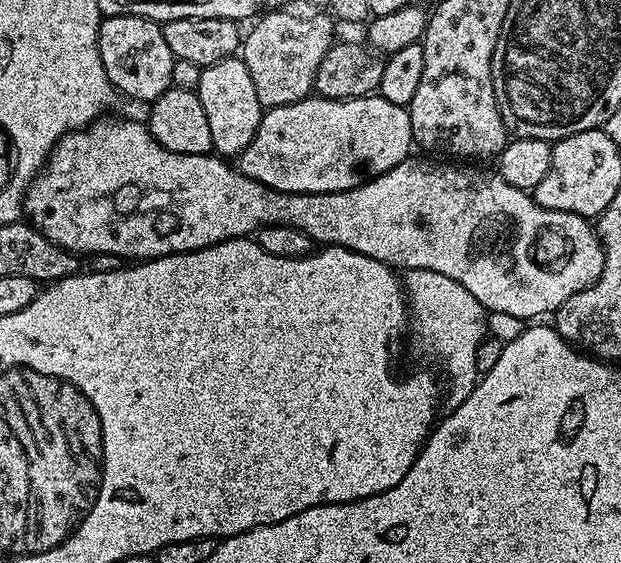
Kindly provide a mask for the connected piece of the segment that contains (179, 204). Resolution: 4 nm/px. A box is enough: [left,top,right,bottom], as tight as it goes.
[23,117,603,321]

